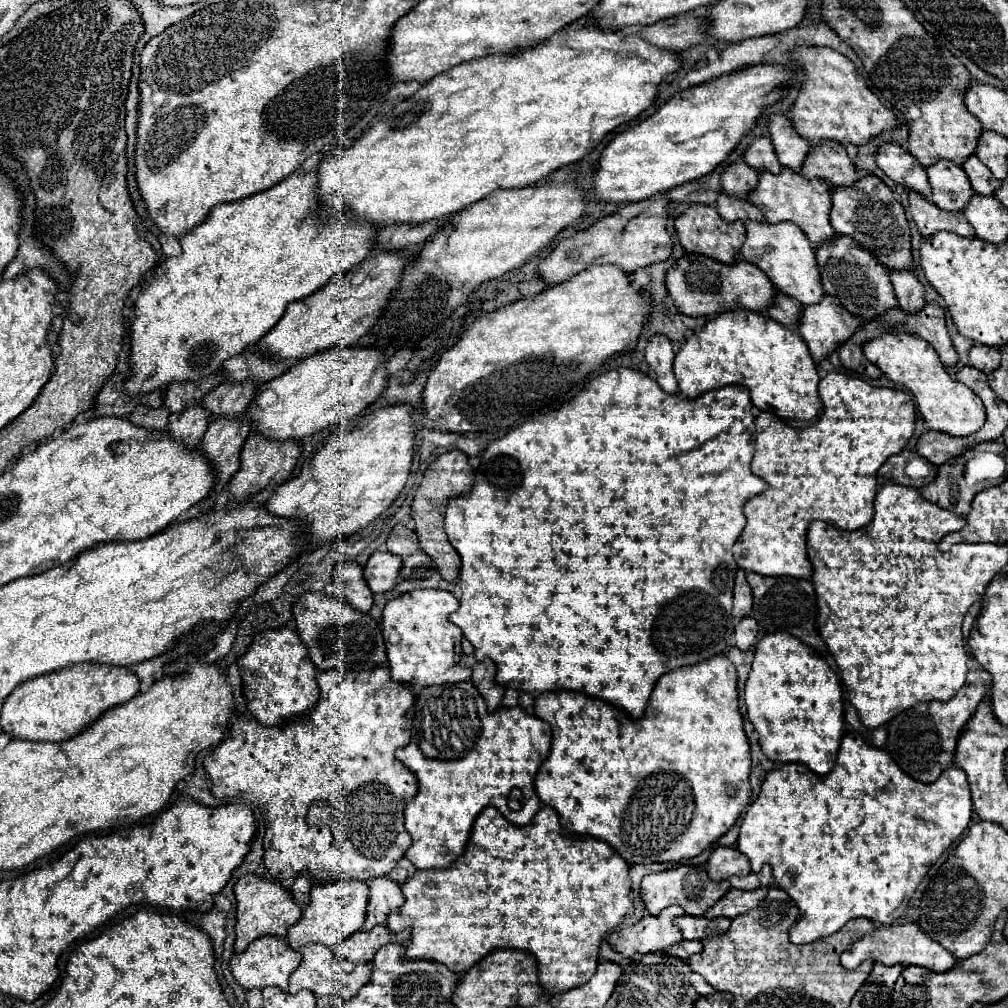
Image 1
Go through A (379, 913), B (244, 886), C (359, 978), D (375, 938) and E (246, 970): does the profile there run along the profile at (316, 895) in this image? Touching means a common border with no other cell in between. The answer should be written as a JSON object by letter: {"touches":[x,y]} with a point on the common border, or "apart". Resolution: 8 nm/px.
{"A":{"touches":[366,905]},"B":{"touches":[294,924]},"C":{"touches":[318,943]},"D":{"touches":[347,938]},"E":{"touches":[290,947]}}

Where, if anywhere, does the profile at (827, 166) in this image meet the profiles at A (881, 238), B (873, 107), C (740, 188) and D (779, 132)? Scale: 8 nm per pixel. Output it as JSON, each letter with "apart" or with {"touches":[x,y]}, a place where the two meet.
{"A":{"touches":[848,186]},"B":{"touches":[828,140]},"C":"apart","D":{"touches":[805,159]}}

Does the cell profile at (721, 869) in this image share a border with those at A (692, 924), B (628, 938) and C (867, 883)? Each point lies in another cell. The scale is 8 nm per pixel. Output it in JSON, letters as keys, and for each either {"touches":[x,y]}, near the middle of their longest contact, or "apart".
{"A":"apart","B":"apart","C":{"touches":[745,856]}}

